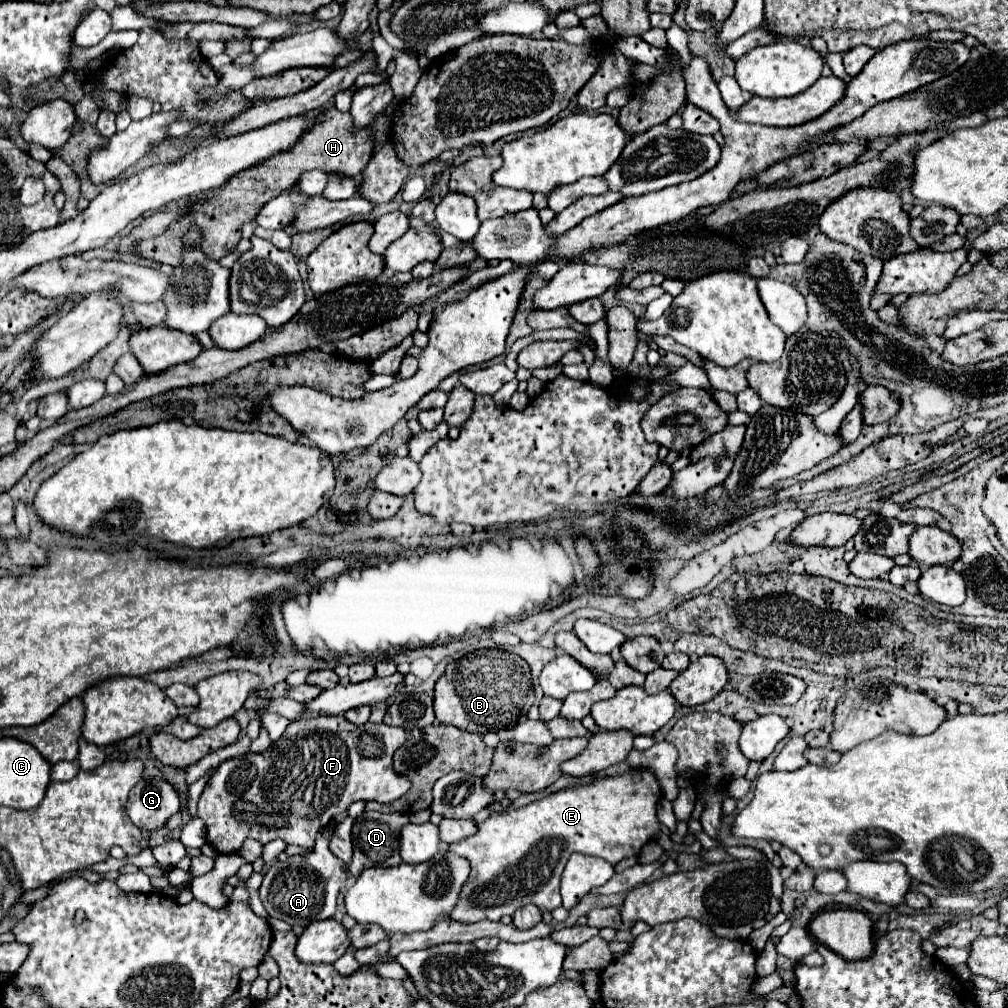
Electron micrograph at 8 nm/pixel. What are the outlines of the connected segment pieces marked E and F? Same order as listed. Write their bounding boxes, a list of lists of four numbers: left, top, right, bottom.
[[448,768,660,924],[198,716,410,854]]

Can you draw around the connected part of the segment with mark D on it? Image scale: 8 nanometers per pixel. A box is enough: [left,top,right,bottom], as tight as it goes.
[348,812,408,876]

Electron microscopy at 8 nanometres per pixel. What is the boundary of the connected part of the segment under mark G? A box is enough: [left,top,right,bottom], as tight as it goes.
[128,776,180,832]

